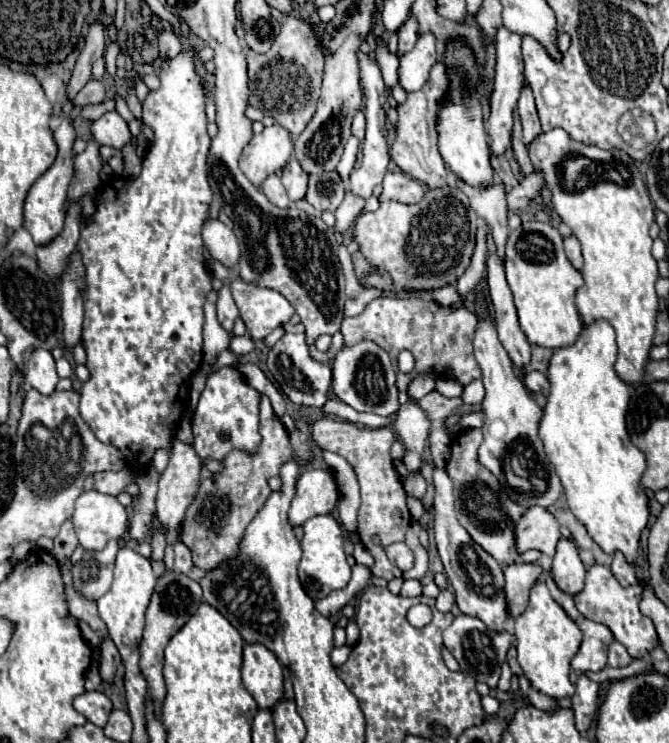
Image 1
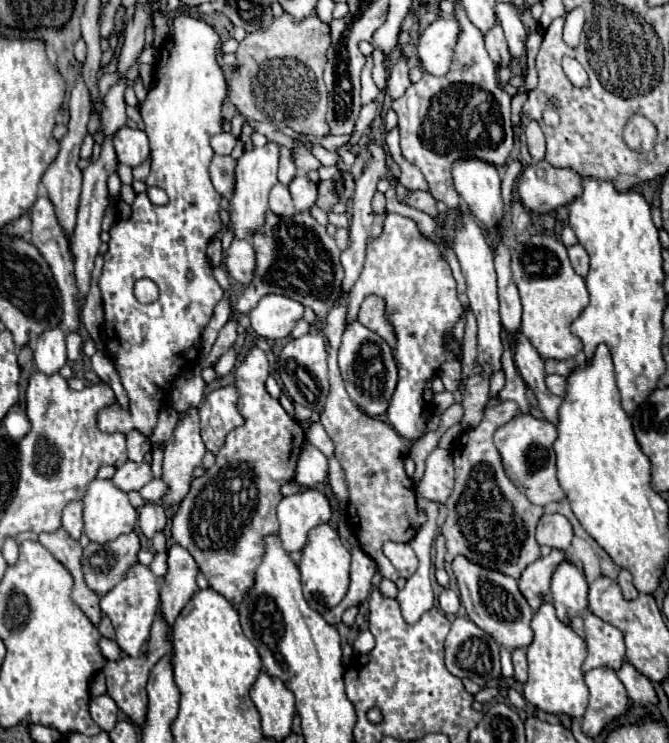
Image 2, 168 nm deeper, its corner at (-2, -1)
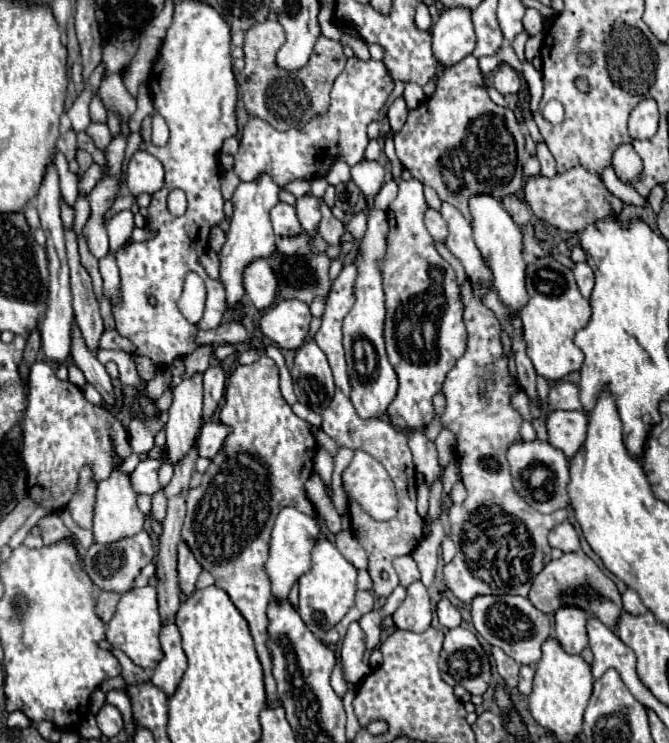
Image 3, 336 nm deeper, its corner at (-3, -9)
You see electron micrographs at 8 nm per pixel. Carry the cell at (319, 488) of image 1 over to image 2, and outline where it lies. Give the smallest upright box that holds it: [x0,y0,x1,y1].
[277,488,331,552]

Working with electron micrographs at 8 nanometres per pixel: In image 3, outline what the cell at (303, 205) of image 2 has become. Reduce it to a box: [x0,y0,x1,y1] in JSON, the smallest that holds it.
[296,194,320,234]

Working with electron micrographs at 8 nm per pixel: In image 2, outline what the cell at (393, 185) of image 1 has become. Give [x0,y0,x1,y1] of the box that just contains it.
[407,192,437,218]

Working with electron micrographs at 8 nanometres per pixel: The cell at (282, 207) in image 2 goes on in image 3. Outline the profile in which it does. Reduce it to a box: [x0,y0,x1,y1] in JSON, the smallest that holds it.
[270,202,302,236]

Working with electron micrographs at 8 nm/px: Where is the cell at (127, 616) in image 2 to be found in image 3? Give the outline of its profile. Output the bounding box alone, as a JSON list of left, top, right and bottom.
[106,586,162,670]

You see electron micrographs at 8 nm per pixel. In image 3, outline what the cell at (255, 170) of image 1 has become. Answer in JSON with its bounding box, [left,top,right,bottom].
[220,174,278,308]

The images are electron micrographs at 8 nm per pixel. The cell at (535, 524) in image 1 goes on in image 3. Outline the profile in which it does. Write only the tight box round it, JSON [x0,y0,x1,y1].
[548,520,580,552]

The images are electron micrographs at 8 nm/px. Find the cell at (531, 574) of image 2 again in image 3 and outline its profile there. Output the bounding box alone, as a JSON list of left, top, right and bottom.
[528,552,622,626]

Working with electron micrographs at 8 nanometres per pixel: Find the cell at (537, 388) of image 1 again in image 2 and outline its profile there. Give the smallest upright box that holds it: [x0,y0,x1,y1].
[547,374,565,396]

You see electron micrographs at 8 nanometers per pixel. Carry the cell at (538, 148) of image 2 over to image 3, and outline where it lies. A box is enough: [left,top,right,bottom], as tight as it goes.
[536,142,556,178]

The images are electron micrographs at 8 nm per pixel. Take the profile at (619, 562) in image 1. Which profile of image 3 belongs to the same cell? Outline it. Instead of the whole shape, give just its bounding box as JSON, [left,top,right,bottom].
[622,588,648,614]

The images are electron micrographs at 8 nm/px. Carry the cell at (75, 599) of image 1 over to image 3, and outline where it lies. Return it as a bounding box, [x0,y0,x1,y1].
[38,516,72,546]

